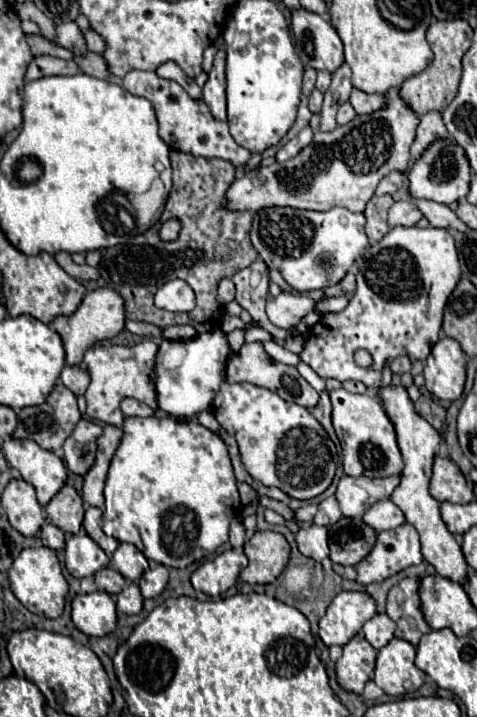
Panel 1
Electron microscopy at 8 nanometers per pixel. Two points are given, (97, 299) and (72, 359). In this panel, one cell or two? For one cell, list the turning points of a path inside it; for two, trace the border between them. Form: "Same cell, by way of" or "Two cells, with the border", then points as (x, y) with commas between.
Same cell, by way of (82, 329)

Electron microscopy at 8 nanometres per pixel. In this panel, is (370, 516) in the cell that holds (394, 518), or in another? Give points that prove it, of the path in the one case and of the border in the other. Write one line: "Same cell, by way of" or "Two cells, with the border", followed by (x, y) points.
Same cell, by way of (382, 521)

